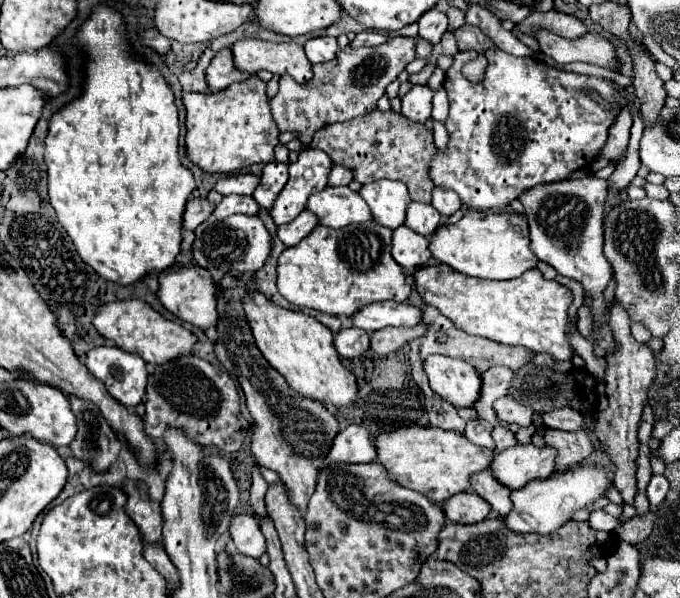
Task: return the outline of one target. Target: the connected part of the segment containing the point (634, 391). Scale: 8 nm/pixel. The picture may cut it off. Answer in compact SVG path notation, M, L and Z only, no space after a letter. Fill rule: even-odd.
M618 302L610 308L608 328L614 336L614 350L606 354L606 370L604 370L604 382L606 382L606 396L608 396L608 410L600 412L598 416L598 428L596 434L602 444L608 446L610 458L616 464L614 470L614 486L618 488L624 502L634 502L636 494L636 458L638 458L638 422L642 416L642 404L648 400L646 388L652 384L656 376L656 358L654 350L648 344L640 344L630 334L630 314L626 308L622 308Z

